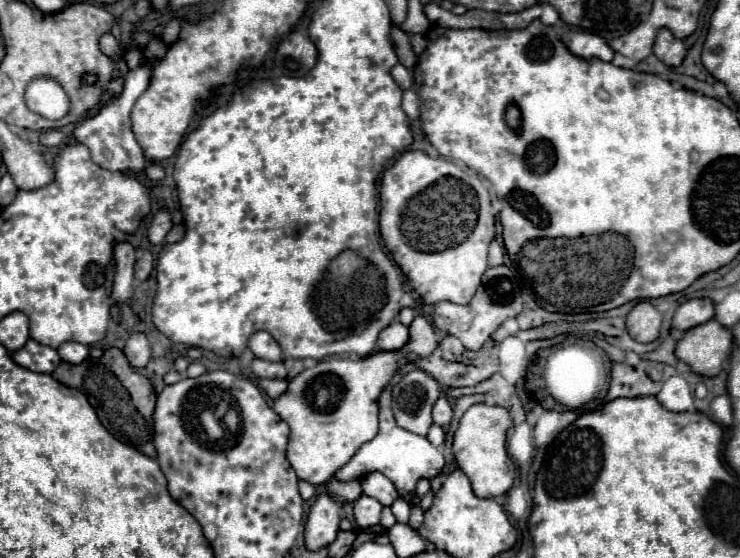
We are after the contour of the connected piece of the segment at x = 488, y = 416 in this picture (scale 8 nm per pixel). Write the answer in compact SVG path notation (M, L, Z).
M486 403L472 405L460 419L454 433L454 457L458 467L468 475L472 489L478 497L504 495L514 483L514 463L506 453L506 431L512 427L512 419L504 407L490 407Z

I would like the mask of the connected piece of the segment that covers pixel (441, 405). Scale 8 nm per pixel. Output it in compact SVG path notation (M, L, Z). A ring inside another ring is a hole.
M442 395L436 405L434 405L434 411L432 411L432 417L434 417L434 423L436 425L448 425L452 421L452 407L448 403L448 399Z

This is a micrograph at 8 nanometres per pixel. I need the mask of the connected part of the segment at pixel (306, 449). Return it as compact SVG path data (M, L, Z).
M418 315L410 325L410 343L394 353L380 351L366 359L324 359L312 369L304 369L288 383L288 389L274 401L274 411L288 423L288 461L296 475L312 485L326 483L366 441L378 433L378 397L398 371L408 351L422 357L436 349L436 333L432 325Z

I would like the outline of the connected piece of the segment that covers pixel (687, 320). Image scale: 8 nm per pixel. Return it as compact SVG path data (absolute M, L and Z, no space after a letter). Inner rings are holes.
M690 299L678 307L672 319L672 327L688 331L700 323L706 323L714 317L714 303L710 299Z

